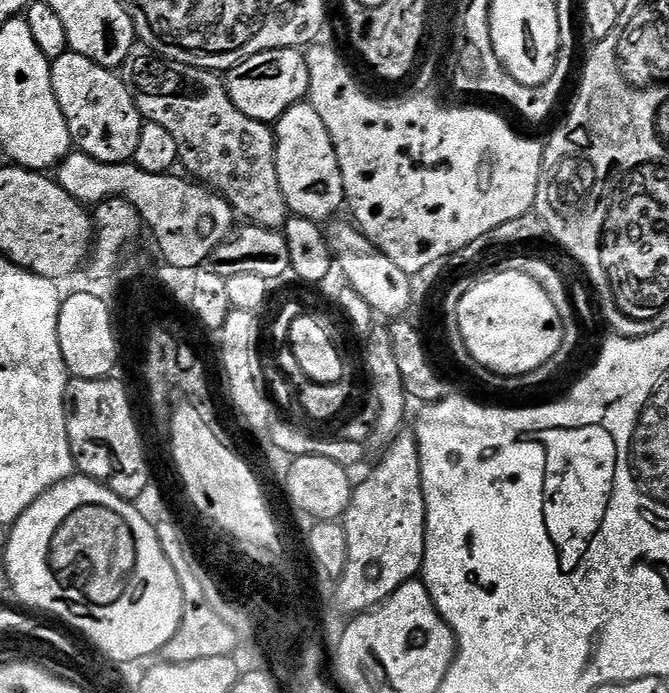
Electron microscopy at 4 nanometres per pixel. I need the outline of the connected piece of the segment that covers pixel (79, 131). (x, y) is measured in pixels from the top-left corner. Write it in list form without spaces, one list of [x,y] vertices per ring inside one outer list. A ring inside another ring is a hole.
[[[69,50],[52,61],[52,85],[54,98],[58,98],[58,106],[66,118],[73,145],[81,148],[89,161],[127,164],[135,157],[138,136],[144,129],[145,121],[123,75]]]

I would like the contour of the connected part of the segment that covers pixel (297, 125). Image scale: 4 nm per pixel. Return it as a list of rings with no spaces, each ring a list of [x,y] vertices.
[[[301,102],[290,106],[290,110],[286,110],[286,114],[276,121],[274,135],[278,182],[289,213],[293,217],[301,216],[304,222],[322,222],[318,220],[328,220],[339,208],[343,209],[346,201],[338,154],[334,150],[334,142],[330,142],[326,125],[322,118],[318,118],[318,110],[314,110],[312,103]]]

